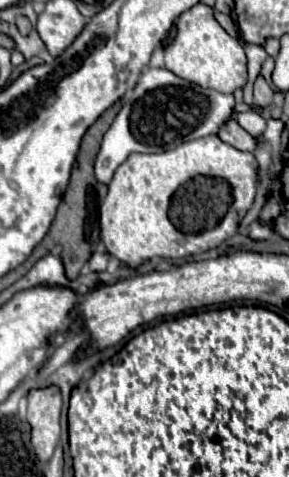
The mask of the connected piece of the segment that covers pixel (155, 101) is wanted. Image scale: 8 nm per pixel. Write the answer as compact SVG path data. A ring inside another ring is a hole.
M144 69L136 87L122 97L122 109L102 139L94 165L98 183L108 185L114 169L124 163L130 153L164 153L186 141L216 135L222 125L238 115L234 107L236 99L232 93L224 95L198 87L168 69Z

